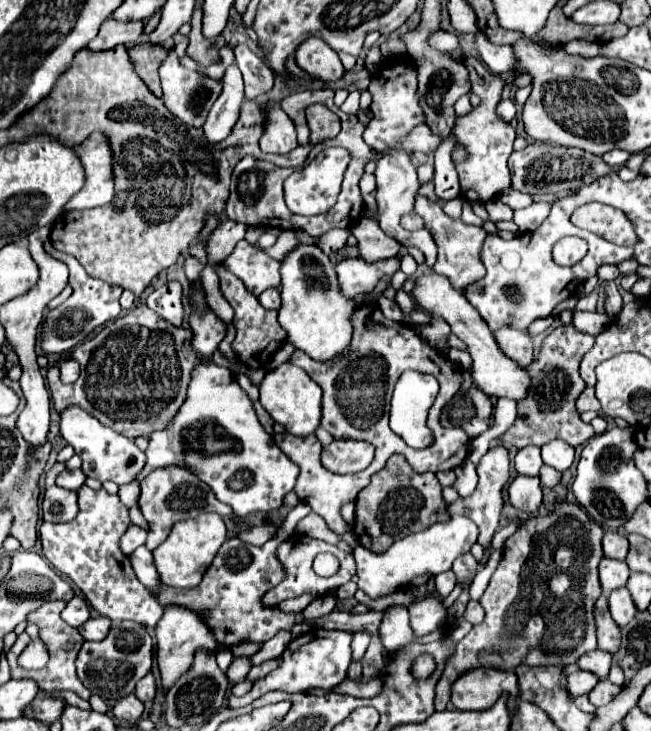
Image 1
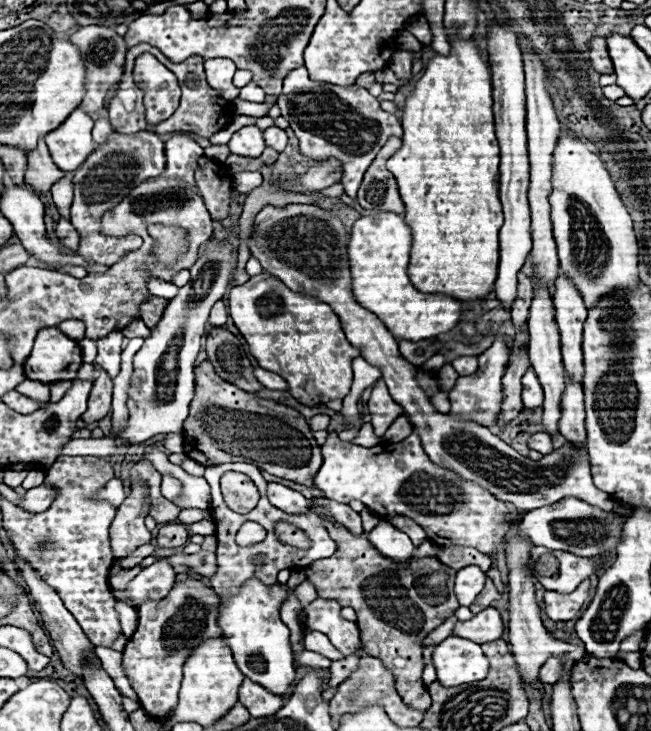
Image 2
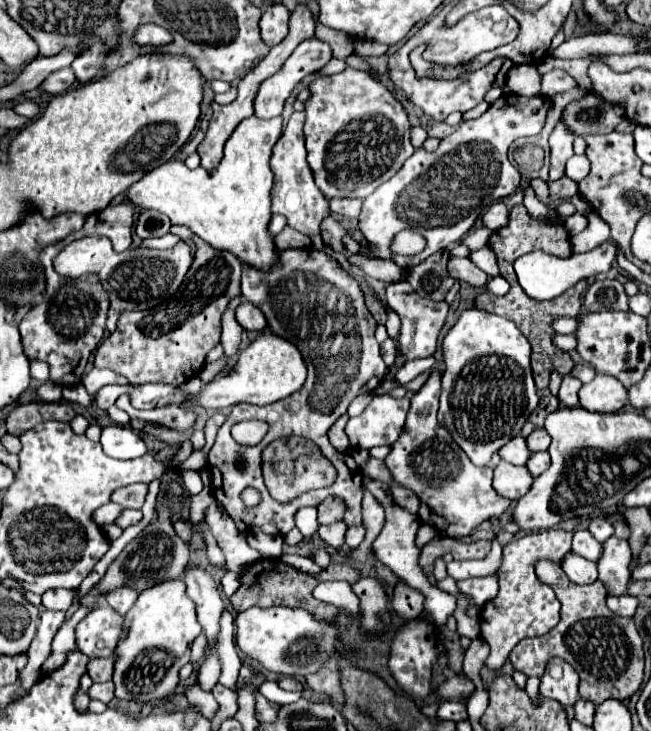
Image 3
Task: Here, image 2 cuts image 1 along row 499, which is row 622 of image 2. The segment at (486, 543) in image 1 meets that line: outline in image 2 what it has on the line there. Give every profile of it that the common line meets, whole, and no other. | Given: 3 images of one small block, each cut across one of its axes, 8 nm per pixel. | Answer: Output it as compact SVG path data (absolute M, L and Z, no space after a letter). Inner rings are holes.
M486 608L482 612L478 612L472 620L458 622L454 628L456 636L470 638L478 644L484 644L490 640L500 640L502 632L504 632L504 626L502 626L500 612L496 608Z

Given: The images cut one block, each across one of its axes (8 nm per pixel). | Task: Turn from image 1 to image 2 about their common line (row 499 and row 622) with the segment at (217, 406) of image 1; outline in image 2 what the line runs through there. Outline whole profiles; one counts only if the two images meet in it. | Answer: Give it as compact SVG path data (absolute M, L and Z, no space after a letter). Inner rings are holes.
M250 578L232 598L220 600L218 608L218 624L222 628L222 636L226 636L226 644L232 650L236 666L244 676L278 696L284 696L286 688L294 682L290 628L280 620L280 604L286 600L286 594L288 588L284 584L266 586L258 578Z

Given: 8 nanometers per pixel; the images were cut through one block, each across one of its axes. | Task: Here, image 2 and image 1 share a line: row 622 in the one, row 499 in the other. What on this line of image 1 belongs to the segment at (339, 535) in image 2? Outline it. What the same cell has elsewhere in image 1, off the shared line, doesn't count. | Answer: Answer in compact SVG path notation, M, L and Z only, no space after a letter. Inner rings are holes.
M394 454L388 464L372 476L372 482L358 494L354 534L358 536L358 542L372 552L384 552L394 540L404 538L412 532L420 532L434 522L444 522L448 518L450 516L446 514L438 478L430 472L414 472L400 454Z

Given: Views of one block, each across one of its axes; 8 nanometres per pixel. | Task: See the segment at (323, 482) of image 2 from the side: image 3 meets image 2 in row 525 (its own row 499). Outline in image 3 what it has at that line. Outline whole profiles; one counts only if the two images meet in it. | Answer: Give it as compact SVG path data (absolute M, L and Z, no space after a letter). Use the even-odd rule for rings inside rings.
M430 372L424 386L414 394L410 412L402 436L392 444L392 452L386 456L386 466L396 484L412 490L420 498L422 524L434 526L450 538L470 536L482 522L500 520L512 506L508 498L502 498L492 488L492 468L474 466L470 458L456 446L450 434L438 420L438 396L440 396L440 372Z

